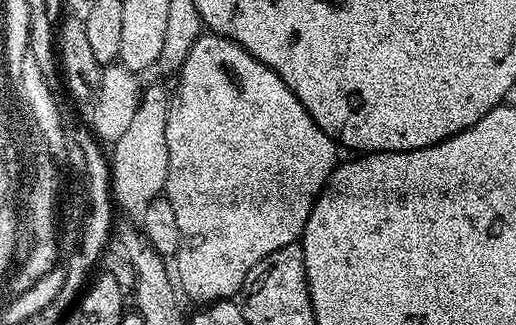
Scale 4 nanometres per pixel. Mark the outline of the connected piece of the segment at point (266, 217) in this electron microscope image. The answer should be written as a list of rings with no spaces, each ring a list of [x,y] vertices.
[[[201,33],[194,48],[190,48],[190,56],[186,56],[186,60],[180,65],[178,77],[180,77],[180,83],[177,84],[176,90],[174,86],[166,120],[168,179],[164,185],[164,194],[170,208],[174,208],[174,220],[180,237],[180,243],[174,255],[174,261],[176,261],[176,266],[174,262],[174,278],[183,297],[185,299],[193,298],[194,301],[200,302],[196,304],[232,300],[243,291],[246,276],[250,272],[250,268],[254,268],[254,264],[258,264],[266,256],[270,256],[270,252],[278,252],[278,248],[282,248],[286,244],[301,241],[312,206],[316,203],[316,198],[324,189],[324,185],[327,184],[328,177],[338,165],[338,157],[336,158],[338,146],[329,134],[322,132],[322,128],[318,128],[318,124],[310,116],[310,112],[306,112],[306,108],[300,103],[298,96],[294,96],[294,92],[290,92],[290,88],[286,88],[286,84],[282,80],[282,76],[278,76],[278,72],[266,68],[266,64],[262,64],[254,56],[250,56],[250,52],[246,52],[246,48],[242,48],[234,40],[224,38],[221,34]]]

